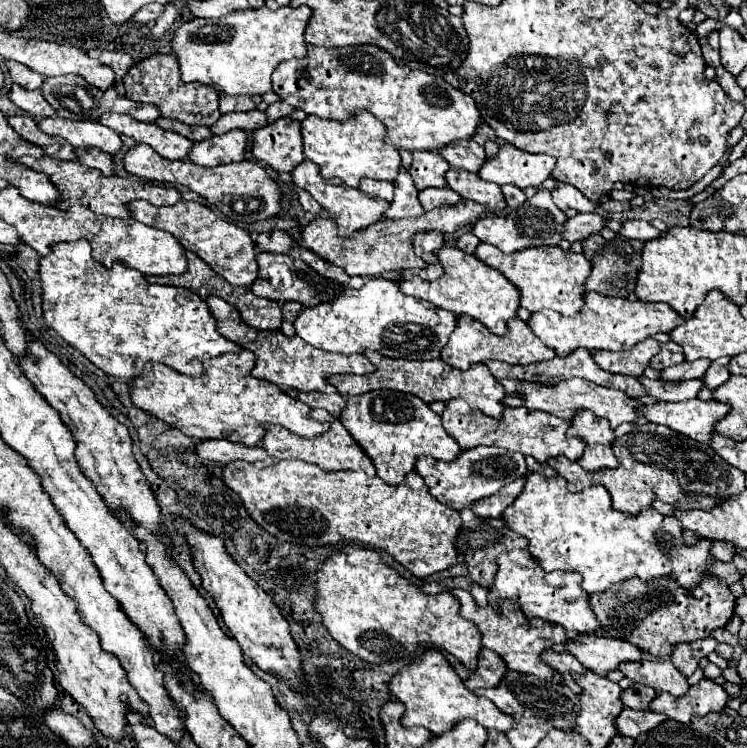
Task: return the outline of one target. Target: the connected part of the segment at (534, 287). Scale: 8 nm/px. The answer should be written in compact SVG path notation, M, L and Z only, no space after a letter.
M478 244L474 250L474 256L488 264L490 268L498 270L502 276L506 276L520 292L520 306L528 312L538 312L544 308L556 310L564 316L574 316L582 302L584 294L584 280L592 272L592 264L584 254L574 254L570 250L562 250L558 246L538 246L528 250L518 250L516 254L502 254L492 244Z

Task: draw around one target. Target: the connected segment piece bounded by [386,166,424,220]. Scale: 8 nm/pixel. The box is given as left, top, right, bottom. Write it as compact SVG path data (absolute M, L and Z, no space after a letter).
M400 166L400 174L394 182L394 200L390 202L390 208L386 212L388 218L412 218L424 214L420 202L418 202L418 190L414 188L414 182L404 166Z

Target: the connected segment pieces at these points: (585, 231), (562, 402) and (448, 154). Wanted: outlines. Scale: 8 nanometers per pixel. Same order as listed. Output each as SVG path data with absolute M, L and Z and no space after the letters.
M596 212L590 214L576 214L572 218L568 218L568 222L564 222L564 230L562 230L562 238L568 242L576 242L576 240L584 240L594 232L600 232L606 226L606 220L602 216L598 216Z
M508 378L500 380L500 384L504 386L504 392L508 394L508 398L504 398L504 404L510 408L524 406L528 410L544 410L544 412L556 414L556 416L566 418L566 420L570 420L576 410L592 410L598 418L606 418L612 428L620 426L622 422L634 422L638 416L638 408L640 408L640 402L632 400L624 392L598 386L598 384L592 384L592 382L582 380L582 378L570 378L570 380L558 382L554 386L544 386L542 382L508 380Z
M474 140L472 142L452 142L452 146L444 146L440 154L448 160L452 168L462 168L470 172L476 172L486 160L484 148L476 144Z

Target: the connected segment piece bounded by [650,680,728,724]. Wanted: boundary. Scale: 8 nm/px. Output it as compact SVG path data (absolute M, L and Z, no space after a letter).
M700 680L698 684L688 688L688 694L676 698L672 694L658 692L652 700L650 710L662 712L668 718L688 724L694 714L706 716L708 712L720 712L728 702L728 694L724 688L712 680Z

